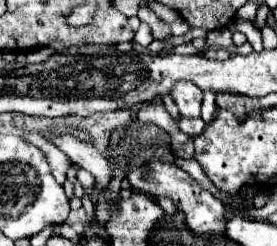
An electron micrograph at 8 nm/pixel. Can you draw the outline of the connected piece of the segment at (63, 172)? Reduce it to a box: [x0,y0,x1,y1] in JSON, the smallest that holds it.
[27,133,70,185]

